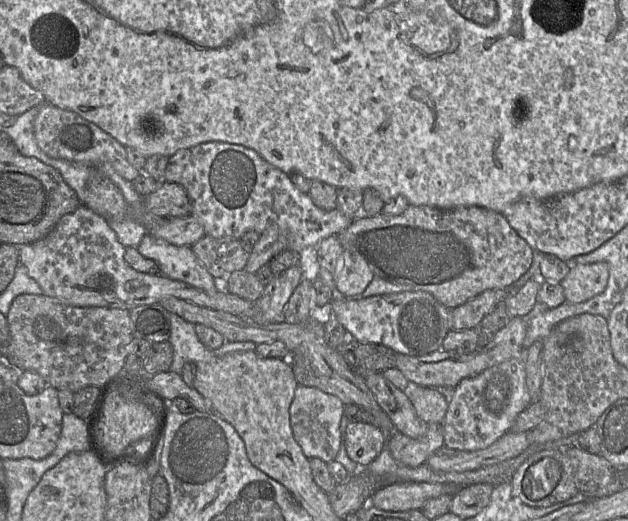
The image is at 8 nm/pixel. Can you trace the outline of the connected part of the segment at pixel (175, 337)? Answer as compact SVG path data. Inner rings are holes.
M170 313L171 332L169 341L173 348L173 363L170 370L181 374L187 363L210 362L228 353L255 350L253 342L225 342L220 348L210 350L197 337L195 324Z

